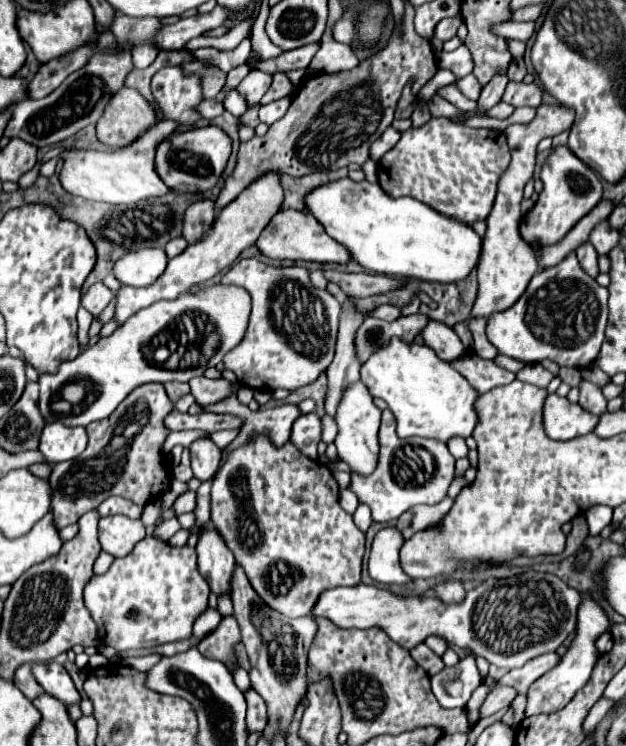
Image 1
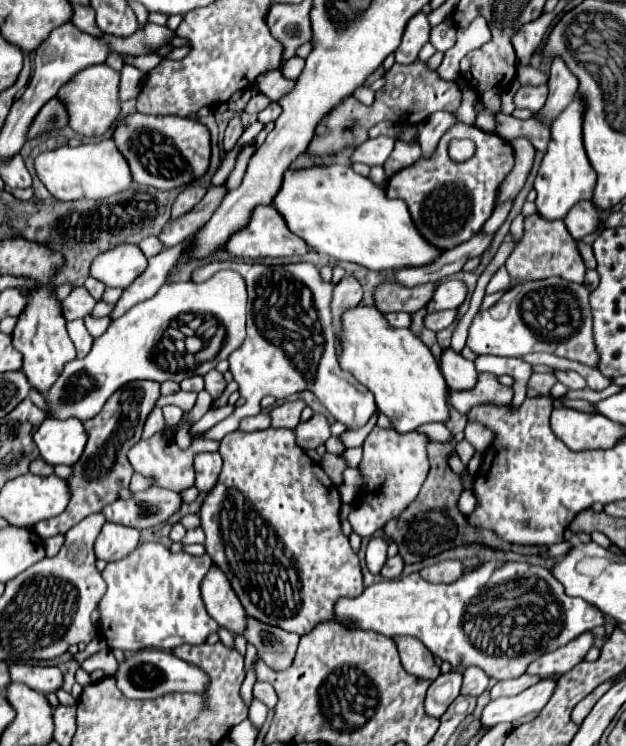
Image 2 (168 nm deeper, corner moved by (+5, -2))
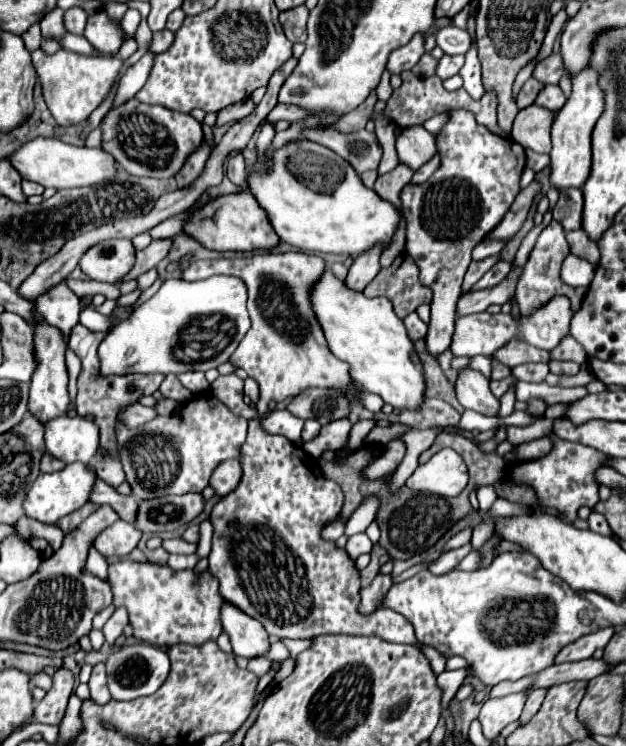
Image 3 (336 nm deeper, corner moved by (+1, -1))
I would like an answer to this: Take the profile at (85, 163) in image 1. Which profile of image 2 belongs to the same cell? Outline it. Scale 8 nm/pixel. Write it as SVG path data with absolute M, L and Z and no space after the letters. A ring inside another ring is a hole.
M108 136L106 140L100 142L90 142L90 144L80 144L76 148L72 146L60 146L52 152L44 152L36 158L36 172L38 178L44 182L48 192L58 198L58 200L78 200L78 198L88 198L88 200L102 200L114 194L120 194L128 190L134 182L132 170L118 150L114 138Z

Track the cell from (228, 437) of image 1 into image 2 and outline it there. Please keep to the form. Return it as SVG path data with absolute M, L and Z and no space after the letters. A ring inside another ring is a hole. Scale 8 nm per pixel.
M156 434L148 440L140 440L130 452L128 452L128 458L132 460L132 466L136 472L142 472L144 476L154 476L156 478L156 486L164 486L168 490L174 490L174 492L180 492L184 488L190 488L194 486L196 472L192 463L192 458L198 454L198 452L216 452L219 450L220 442L217 440L204 440L200 436L192 438L192 444L190 448L184 452L176 446L176 442L170 438L162 438L162 434Z

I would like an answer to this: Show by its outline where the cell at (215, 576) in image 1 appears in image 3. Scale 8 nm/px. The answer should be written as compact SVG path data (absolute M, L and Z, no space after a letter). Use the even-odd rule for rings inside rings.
M222 605L222 627L230 635L232 651L238 657L254 659L270 651L270 641L264 625L246 613L240 613L234 605Z

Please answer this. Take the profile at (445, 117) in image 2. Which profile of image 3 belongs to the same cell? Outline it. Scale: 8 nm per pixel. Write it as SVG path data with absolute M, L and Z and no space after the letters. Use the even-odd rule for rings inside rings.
M438 155L432 159L432 161L428 161L426 165L422 165L414 175L412 175L412 179L410 179L410 183L412 185L418 185L418 183L424 183L434 171L436 171L436 165L440 163L440 159L438 159Z

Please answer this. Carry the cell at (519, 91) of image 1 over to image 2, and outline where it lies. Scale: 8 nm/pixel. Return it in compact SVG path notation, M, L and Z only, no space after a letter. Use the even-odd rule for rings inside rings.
M522 86L514 92L514 106L538 112L548 96L548 86Z

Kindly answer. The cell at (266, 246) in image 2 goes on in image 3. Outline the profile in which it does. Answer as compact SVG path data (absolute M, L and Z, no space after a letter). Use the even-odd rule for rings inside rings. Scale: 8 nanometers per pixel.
M248 191L220 195L200 205L184 225L184 235L192 237L200 245L212 251L254 251L254 249L272 249L278 245L276 233L268 227L268 219L264 219L264 209L256 205L256 199L248 195Z

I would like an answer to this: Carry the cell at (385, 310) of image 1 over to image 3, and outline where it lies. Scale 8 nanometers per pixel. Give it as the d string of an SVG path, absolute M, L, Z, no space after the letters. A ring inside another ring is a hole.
M410 313L408 317L404 317L404 325L406 325L406 331L408 331L408 337L412 341L418 341L418 339L424 339L426 333L428 333L428 325L416 315L416 313Z

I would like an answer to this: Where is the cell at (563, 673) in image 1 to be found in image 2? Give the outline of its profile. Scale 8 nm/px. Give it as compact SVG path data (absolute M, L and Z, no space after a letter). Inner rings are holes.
M546 678L516 696L492 700L482 712L482 722L486 726L494 726L498 722L516 722L532 712L542 712L556 690L556 684L558 680Z

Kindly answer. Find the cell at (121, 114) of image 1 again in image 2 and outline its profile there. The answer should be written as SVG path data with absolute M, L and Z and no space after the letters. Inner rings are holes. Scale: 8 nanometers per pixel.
M108 64L90 66L82 70L68 86L62 86L58 98L64 98L64 104L70 112L70 128L86 138L102 138L108 130L116 126L120 120L120 98L118 98L120 74L112 70Z

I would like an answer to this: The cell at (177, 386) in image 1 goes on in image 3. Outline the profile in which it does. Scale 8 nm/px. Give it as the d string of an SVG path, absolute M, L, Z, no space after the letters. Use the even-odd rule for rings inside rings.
M166 375L166 379L160 385L160 393L164 397L168 397L168 399L178 401L178 403L186 403L192 397L192 393L180 385L180 381L178 381L176 375Z

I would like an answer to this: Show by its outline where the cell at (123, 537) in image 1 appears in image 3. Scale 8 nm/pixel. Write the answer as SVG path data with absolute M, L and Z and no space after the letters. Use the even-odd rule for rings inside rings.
M118 519L114 525L106 527L106 529L94 539L94 547L96 547L98 553L104 555L104 557L110 557L110 555L126 557L126 555L138 545L140 537L142 537L142 533L140 533L134 525Z

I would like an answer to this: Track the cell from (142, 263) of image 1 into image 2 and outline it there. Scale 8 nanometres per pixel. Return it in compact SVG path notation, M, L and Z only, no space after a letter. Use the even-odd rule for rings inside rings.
M134 244L116 246L92 262L90 276L112 288L128 288L148 266L148 258Z

